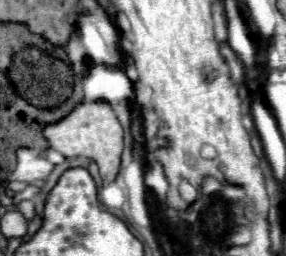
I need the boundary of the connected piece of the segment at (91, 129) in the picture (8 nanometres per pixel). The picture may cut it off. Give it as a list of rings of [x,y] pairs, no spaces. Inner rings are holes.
[[[82,102],[78,104],[66,118],[50,124],[44,128],[44,136],[50,148],[58,150],[66,158],[86,156],[94,160],[100,168],[100,176],[104,184],[112,182],[120,168],[120,154],[122,154],[122,126],[114,114],[114,110],[106,102]]]

